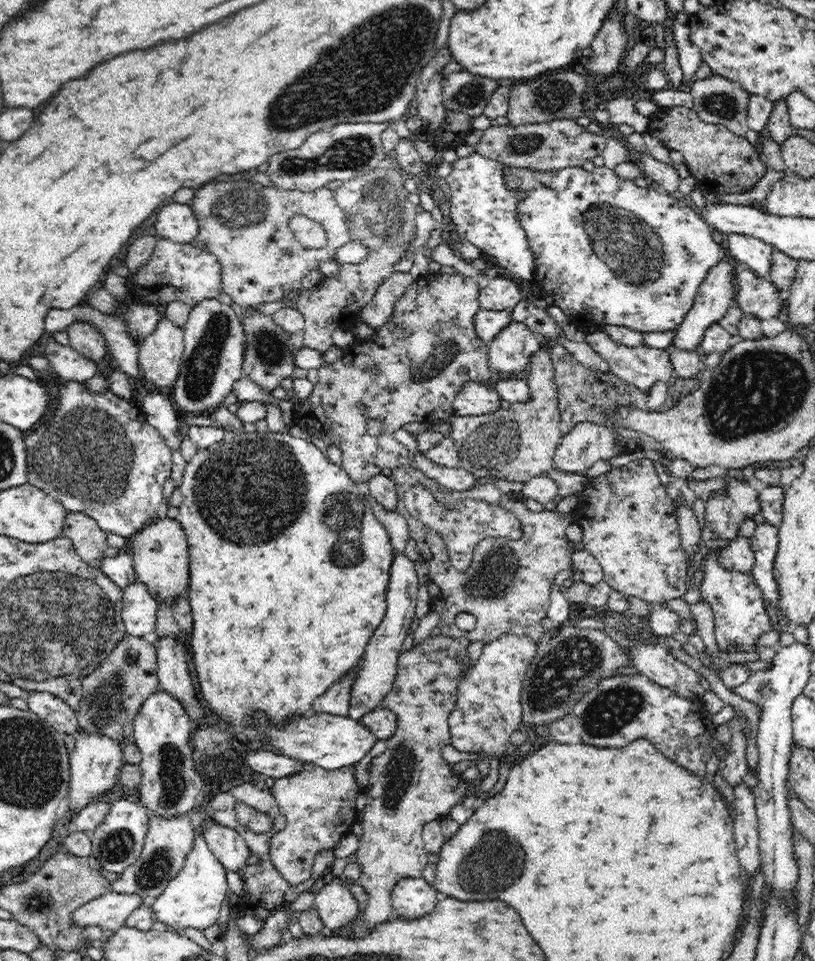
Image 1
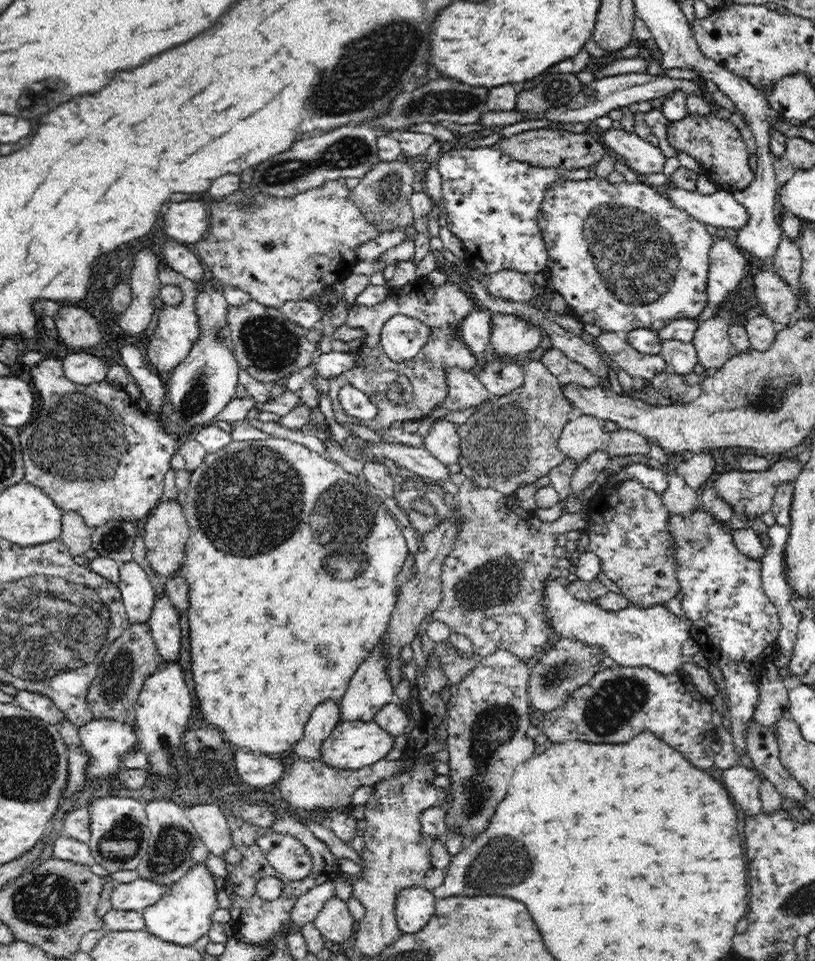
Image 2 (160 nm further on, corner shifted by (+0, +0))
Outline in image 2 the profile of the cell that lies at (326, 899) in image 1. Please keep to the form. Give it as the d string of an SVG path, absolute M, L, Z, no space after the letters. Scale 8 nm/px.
M334 896L318 912L314 923L326 941L330 940L330 942L337 944L346 943L351 937L352 924L355 921L355 918L350 914L347 903L344 903L340 897Z

